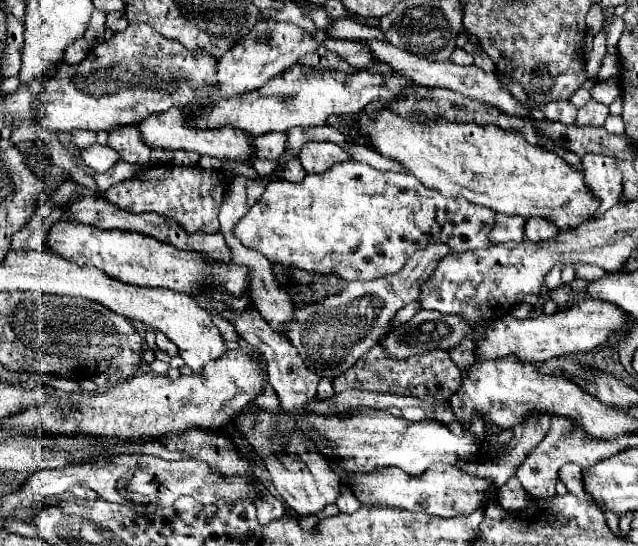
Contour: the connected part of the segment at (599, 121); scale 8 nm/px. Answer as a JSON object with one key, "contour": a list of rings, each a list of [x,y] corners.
{"contour":[[[596,100],[586,102],[582,108],[578,108],[578,126],[604,126],[604,120],[608,116],[608,106]]]}

